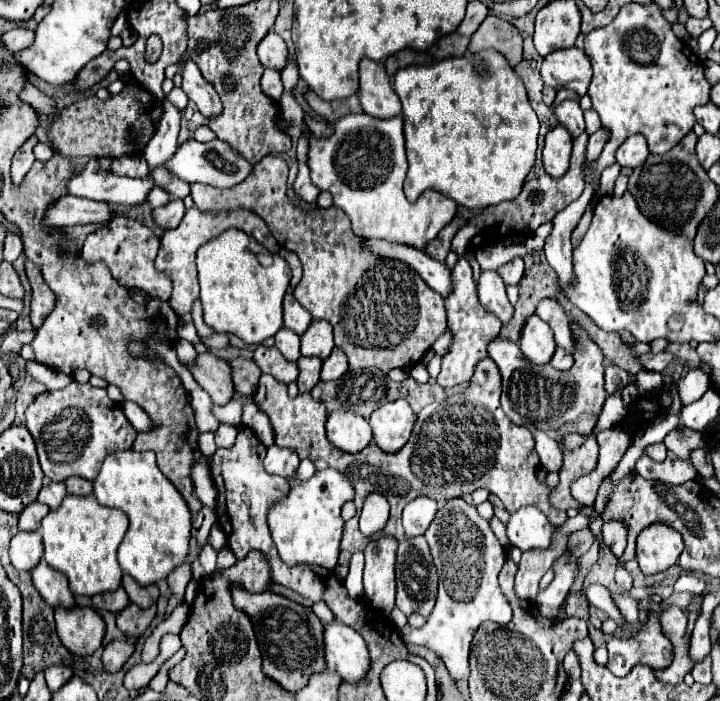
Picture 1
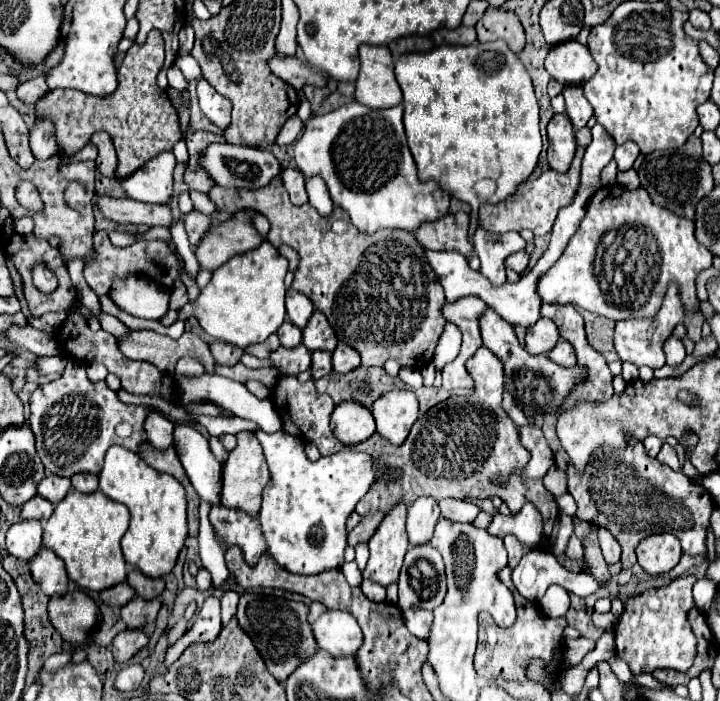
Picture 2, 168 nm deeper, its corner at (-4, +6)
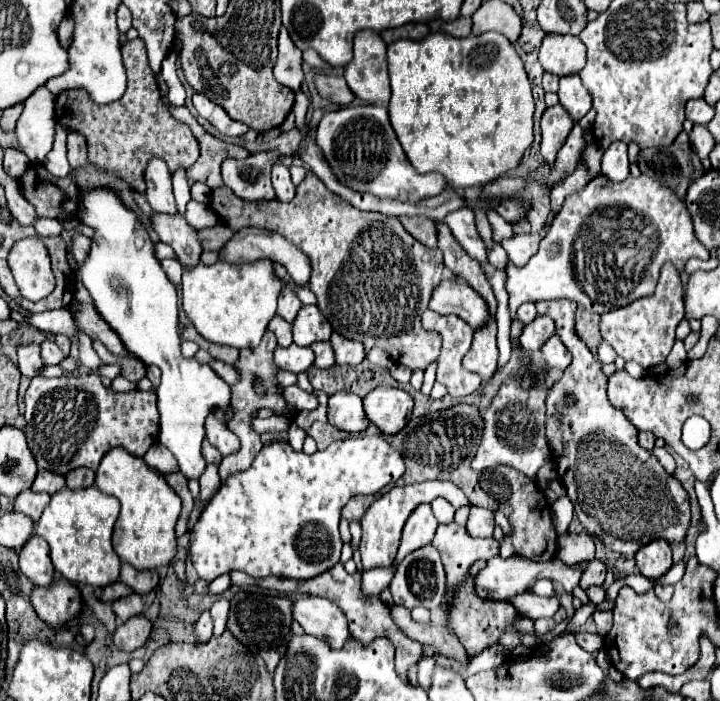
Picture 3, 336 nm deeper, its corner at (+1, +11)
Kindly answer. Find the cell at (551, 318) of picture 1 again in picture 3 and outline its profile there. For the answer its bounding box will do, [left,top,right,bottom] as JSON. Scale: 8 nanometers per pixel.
[545,300,689,558]

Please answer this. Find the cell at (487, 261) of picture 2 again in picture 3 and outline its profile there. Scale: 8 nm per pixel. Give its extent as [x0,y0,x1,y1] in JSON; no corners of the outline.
[445,208,487,264]

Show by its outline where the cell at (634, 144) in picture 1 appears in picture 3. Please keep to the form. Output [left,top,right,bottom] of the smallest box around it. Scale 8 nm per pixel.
[603,142,629,182]

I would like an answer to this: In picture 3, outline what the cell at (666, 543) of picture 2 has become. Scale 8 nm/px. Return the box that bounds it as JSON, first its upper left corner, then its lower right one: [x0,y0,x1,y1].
[637,540,673,580]

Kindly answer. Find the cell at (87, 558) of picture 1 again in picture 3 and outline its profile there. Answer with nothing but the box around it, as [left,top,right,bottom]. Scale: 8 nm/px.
[37,486,119,588]

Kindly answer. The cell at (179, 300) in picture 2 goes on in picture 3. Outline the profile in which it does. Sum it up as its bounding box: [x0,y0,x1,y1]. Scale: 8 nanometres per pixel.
[153,214,203,266]

